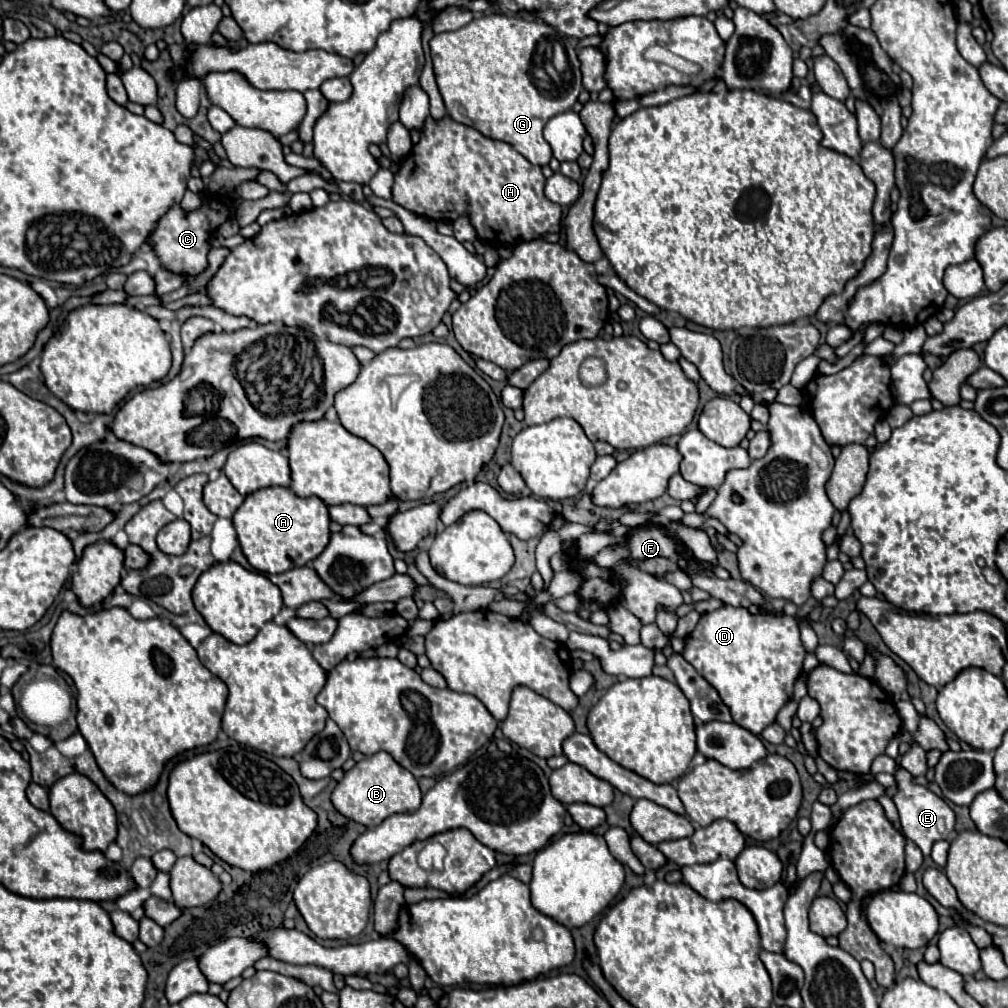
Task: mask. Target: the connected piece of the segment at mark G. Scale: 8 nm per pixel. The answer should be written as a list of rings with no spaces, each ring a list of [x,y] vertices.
[[[487,14],[473,18],[459,30],[435,34],[429,48],[433,48],[433,72],[449,118],[479,130],[487,138],[511,144],[531,164],[549,164],[553,152],[543,138],[543,126],[549,118],[569,110],[583,90],[577,50],[559,30],[541,20],[527,20],[515,14]]]

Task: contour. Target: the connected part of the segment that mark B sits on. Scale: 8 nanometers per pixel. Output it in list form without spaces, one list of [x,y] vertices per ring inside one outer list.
[[[377,752],[363,758],[351,770],[345,772],[343,780],[331,792],[331,802],[339,814],[363,824],[367,828],[381,824],[387,816],[397,812],[415,812],[421,806],[421,790],[415,776],[399,766],[387,752]]]

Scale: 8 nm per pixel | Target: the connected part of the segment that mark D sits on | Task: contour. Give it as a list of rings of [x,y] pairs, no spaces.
[[[725,604],[701,616],[695,630],[685,638],[683,656],[721,694],[733,720],[759,736],[793,698],[793,684],[803,670],[805,648],[793,616],[751,614],[747,608]]]

